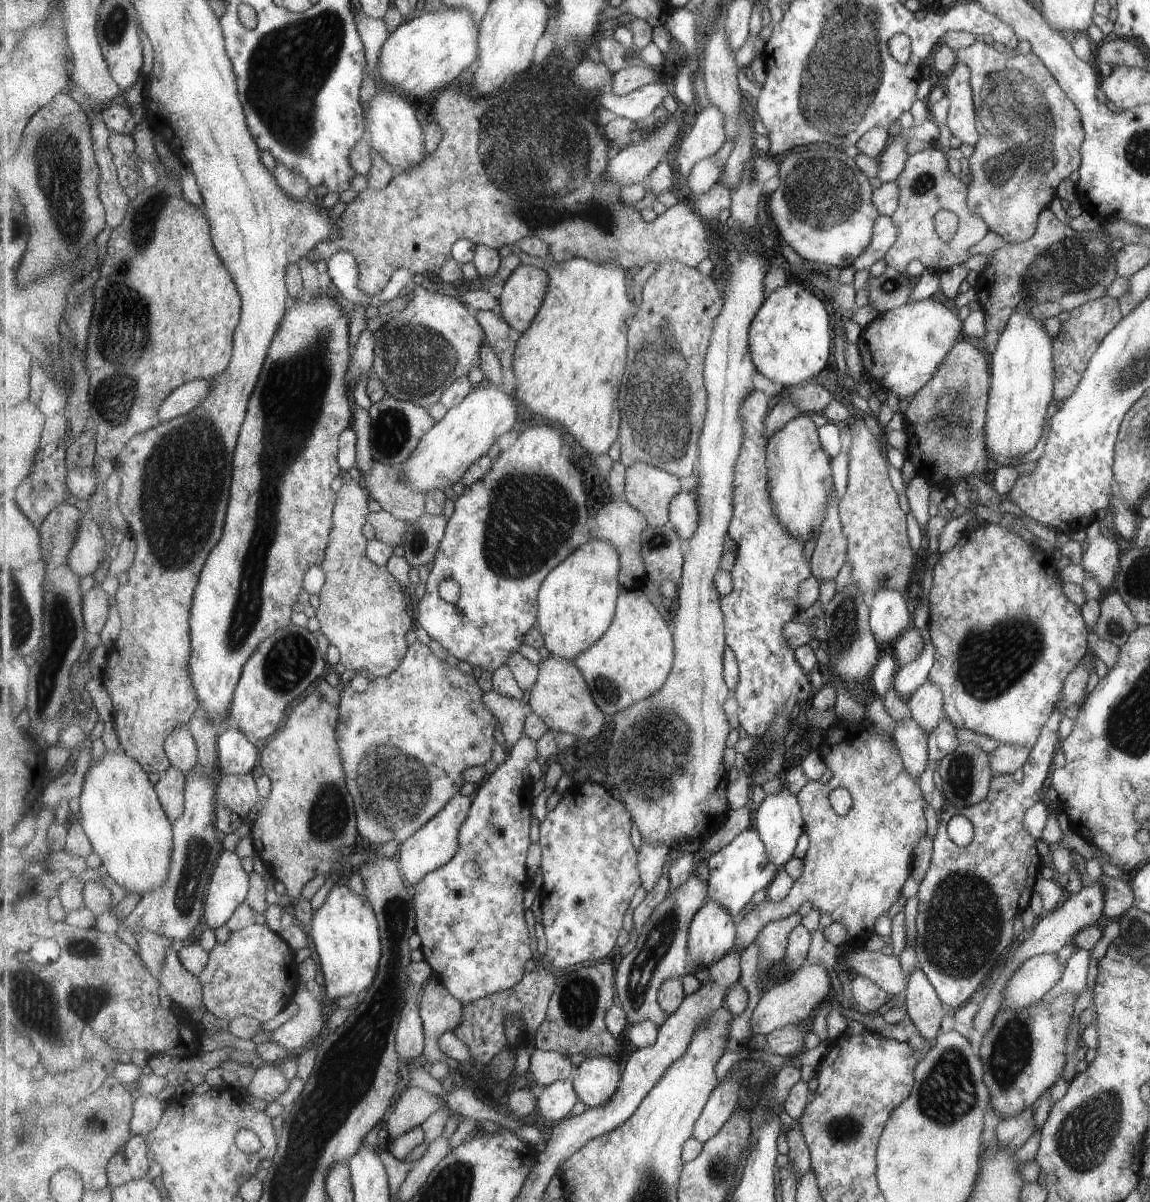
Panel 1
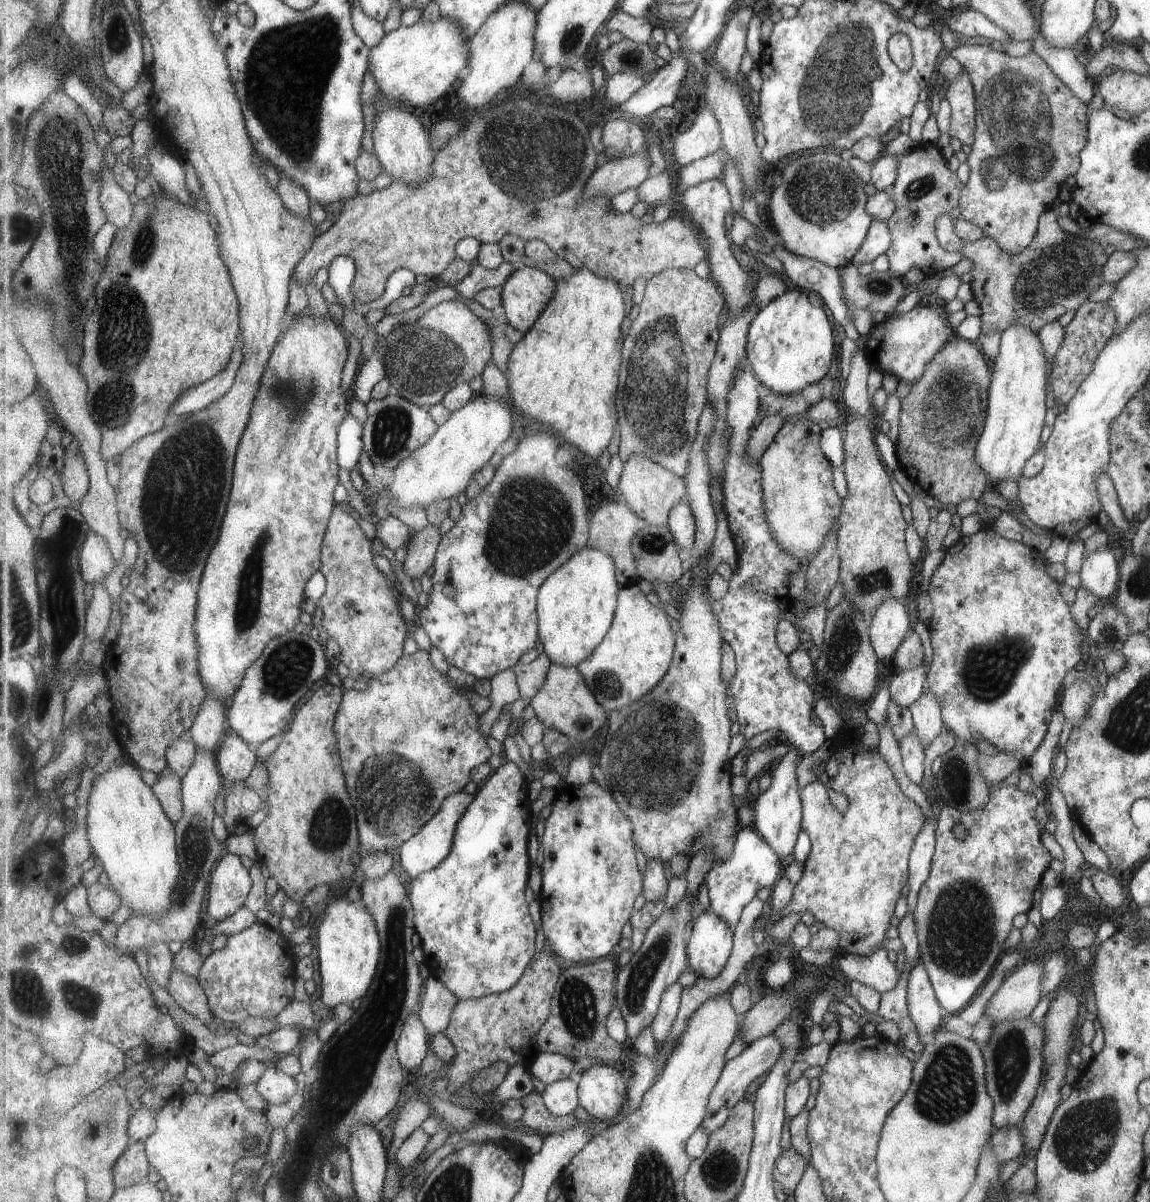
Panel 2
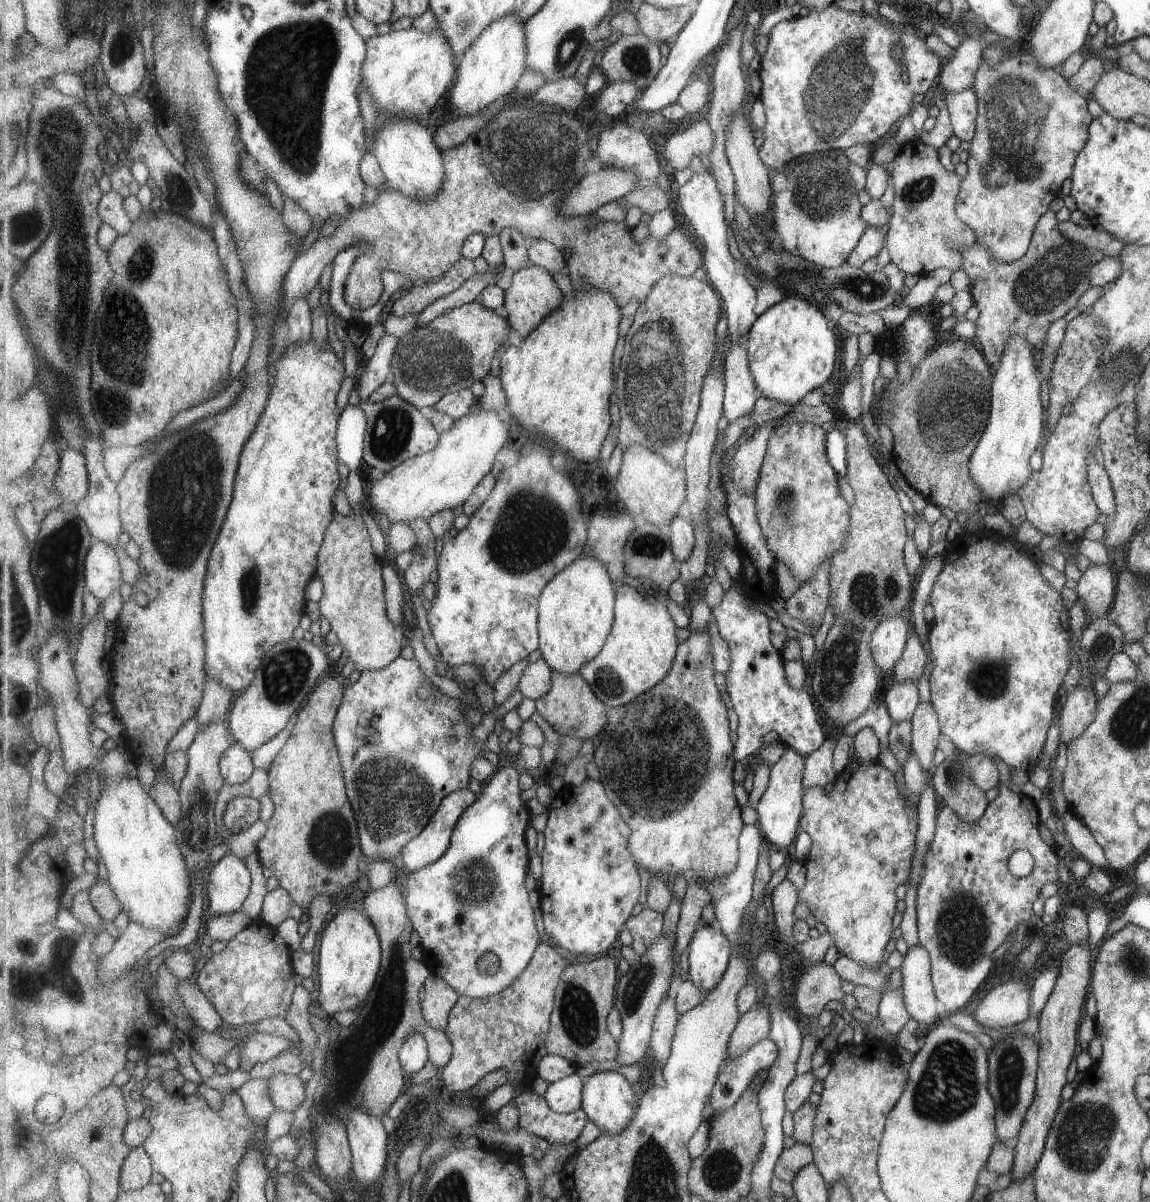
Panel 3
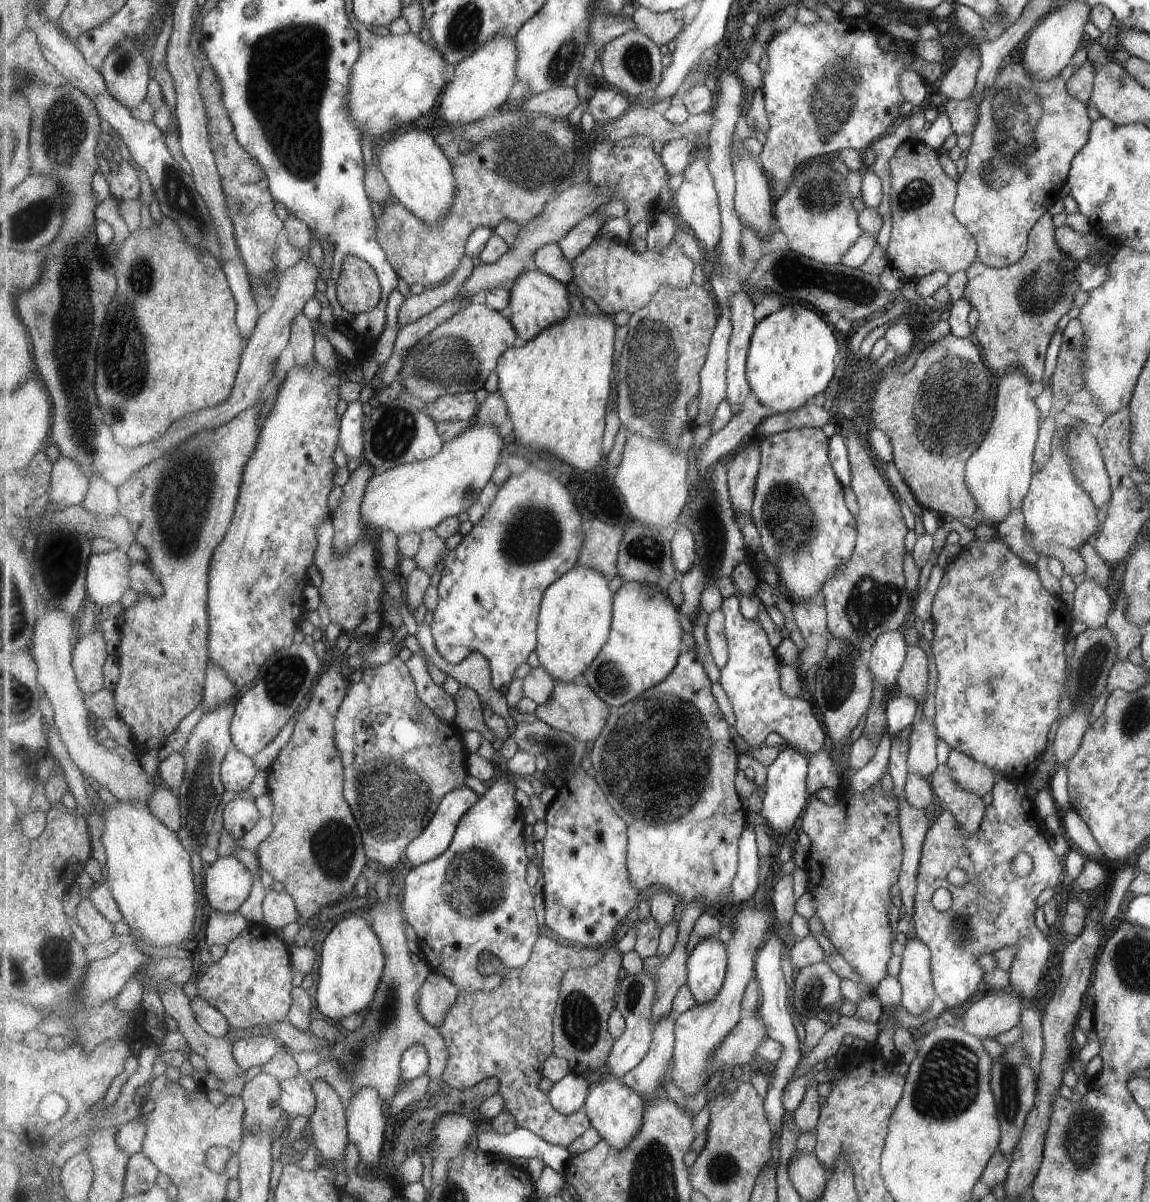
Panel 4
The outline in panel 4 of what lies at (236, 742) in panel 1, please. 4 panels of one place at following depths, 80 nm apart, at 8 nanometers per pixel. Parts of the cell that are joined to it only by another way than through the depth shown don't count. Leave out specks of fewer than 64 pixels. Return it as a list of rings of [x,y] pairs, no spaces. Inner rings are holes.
[[[233,748],[227,752],[222,765],[222,782],[227,791],[244,792],[257,777],[255,760],[245,752]]]

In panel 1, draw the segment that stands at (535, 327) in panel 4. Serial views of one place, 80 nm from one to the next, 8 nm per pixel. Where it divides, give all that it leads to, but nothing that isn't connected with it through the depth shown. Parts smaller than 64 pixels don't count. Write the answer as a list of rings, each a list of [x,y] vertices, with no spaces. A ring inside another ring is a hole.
[[[519,265],[504,283],[499,298],[502,317],[521,334],[540,313],[548,294],[549,274],[535,266]]]

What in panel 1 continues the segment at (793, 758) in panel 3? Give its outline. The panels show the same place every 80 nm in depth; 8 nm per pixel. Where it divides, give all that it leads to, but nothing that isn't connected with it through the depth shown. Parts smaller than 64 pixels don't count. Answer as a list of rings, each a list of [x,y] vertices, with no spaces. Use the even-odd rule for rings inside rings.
[[[784,783],[777,794],[769,795],[767,800],[759,806],[754,819],[754,830],[766,849],[765,862],[773,866],[785,866],[793,858],[797,840],[804,833],[805,822],[803,822],[803,812],[801,812],[801,804],[797,796]]]

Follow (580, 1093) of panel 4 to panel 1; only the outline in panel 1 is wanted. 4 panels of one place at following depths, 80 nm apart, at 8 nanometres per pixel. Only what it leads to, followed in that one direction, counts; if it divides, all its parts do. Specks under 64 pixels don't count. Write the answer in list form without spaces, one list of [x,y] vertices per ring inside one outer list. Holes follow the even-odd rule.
[[[572,1079],[561,1080],[545,1087],[538,1097],[537,1113],[545,1121],[546,1126],[552,1127],[572,1115],[580,1102]]]

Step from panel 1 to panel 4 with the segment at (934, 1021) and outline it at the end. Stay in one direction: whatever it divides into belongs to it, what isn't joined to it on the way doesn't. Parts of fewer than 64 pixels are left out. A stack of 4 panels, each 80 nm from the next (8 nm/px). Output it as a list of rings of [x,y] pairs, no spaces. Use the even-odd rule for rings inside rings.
[[[908,938],[903,947],[900,948],[901,963],[898,980],[900,985],[900,1006],[913,1015],[920,1016],[929,1010],[933,998],[935,998],[934,987],[930,976],[930,952],[929,948],[915,938]]]

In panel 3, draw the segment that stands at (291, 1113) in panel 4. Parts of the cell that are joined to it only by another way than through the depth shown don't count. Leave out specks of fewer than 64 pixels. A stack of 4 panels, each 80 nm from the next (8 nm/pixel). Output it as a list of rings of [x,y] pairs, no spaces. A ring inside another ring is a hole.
[[[273,1074],[269,1078],[269,1098],[273,1100],[276,1109],[292,1113],[305,1102],[305,1082],[295,1075]]]

